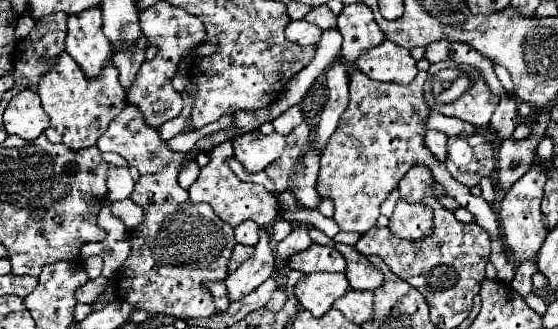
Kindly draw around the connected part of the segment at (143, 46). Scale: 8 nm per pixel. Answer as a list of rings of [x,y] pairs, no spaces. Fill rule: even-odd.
[[[140,35],[132,47],[126,47],[124,51],[120,51],[120,55],[118,53],[114,55],[114,63],[120,71],[120,83],[124,89],[128,89],[132,85],[142,61],[146,59],[144,53],[148,47],[150,47],[150,43],[148,43],[146,35]]]

